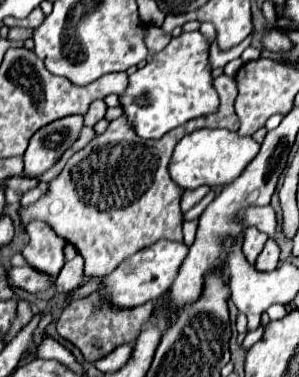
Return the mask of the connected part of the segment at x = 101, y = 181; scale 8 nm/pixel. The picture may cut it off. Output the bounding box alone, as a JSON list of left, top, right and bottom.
[20,74,238,278]

